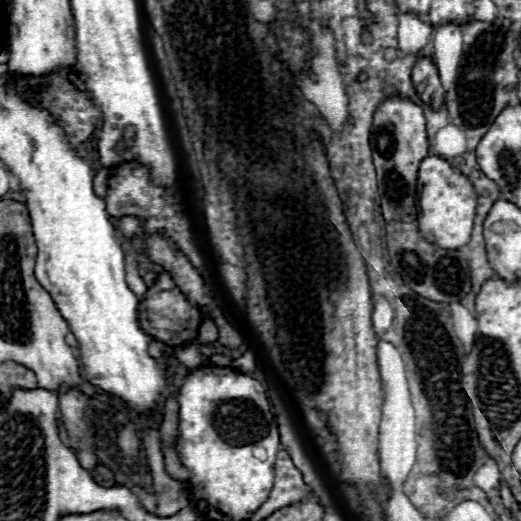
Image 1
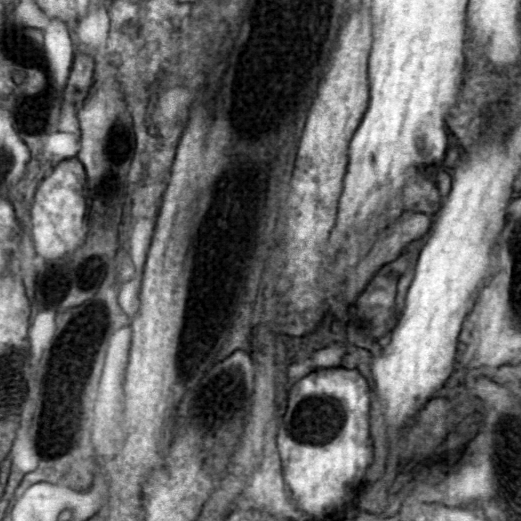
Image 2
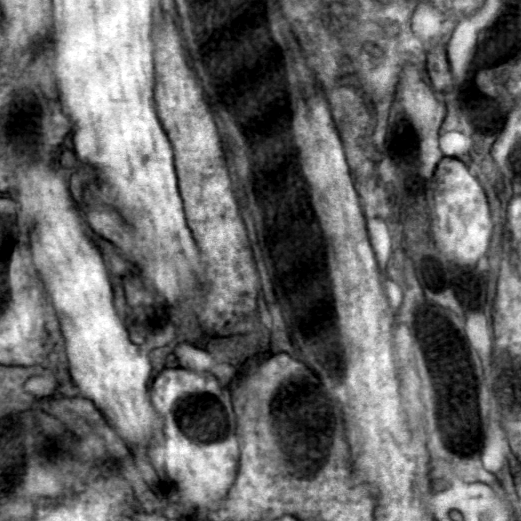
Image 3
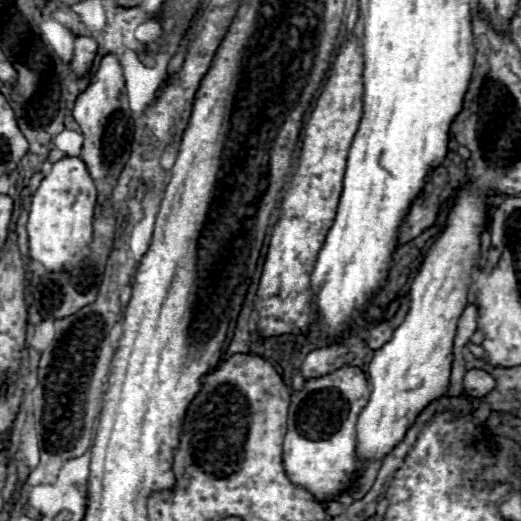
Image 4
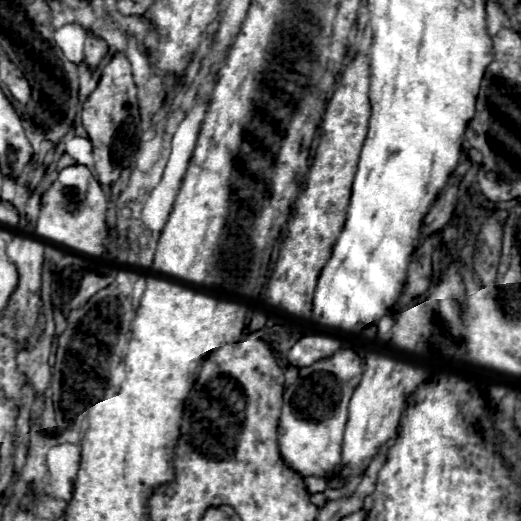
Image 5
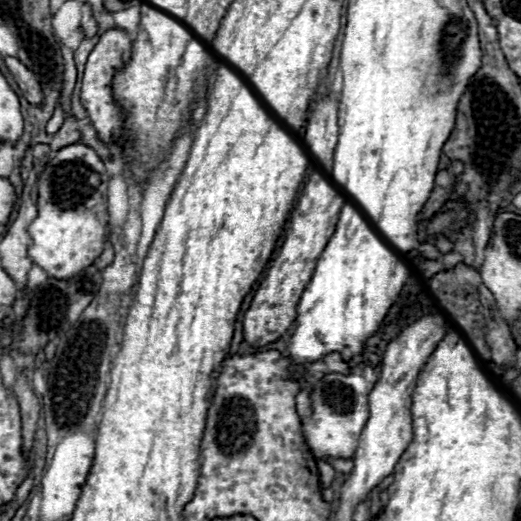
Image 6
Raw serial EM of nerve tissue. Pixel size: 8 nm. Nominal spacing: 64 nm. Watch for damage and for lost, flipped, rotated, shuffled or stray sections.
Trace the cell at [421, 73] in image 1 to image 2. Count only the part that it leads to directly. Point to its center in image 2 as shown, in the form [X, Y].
[80, 77]

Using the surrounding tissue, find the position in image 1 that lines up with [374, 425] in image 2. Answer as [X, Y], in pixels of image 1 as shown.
[174, 425]

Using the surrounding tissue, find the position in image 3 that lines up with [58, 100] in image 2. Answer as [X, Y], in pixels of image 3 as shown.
[462, 100]

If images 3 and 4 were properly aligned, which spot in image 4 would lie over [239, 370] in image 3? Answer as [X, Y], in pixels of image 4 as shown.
[281, 370]

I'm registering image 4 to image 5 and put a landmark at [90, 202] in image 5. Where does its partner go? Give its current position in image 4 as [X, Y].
[82, 190]

